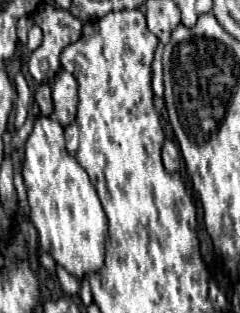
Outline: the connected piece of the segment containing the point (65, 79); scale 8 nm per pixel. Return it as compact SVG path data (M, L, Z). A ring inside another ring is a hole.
M59 70L51 82L51 94L53 94L53 114L55 118L67 126L77 112L77 82L75 78Z

